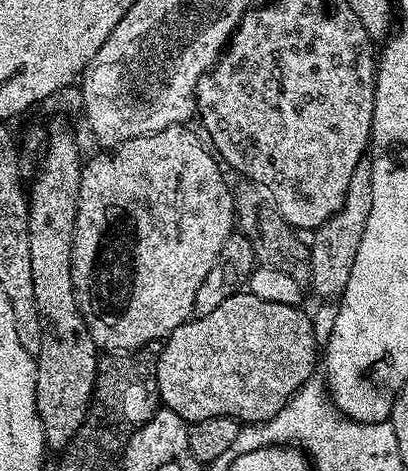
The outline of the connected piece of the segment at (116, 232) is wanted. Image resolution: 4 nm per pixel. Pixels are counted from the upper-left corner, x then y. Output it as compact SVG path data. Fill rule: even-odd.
M182 124L182 125L179 125L179 126L168 126L168 127L167 127L167 128L163 128L163 129L162 129L162 130L160 130L160 131L159 131L159 132L155 132L155 133L154 133L154 134L144 134L144 135L143 135L143 136L139 136L139 137L138 137L138 138L132 138L132 139L131 139L131 140L127 140L127 141L126 141L126 142L123 142L123 143L121 143L121 145L120 145L120 146L114 146L114 147L112 147L112 149L110 149L110 150L109 150L109 151L108 151L108 152L101 152L101 153L105 153L105 154L97 154L97 155L95 155L95 156L94 156L94 158L93 158L93 159L91 159L91 160L90 160L90 162L89 162L89 159L88 159L88 161L86 161L86 162L85 162L85 163L84 163L84 165L82 165L82 168L81 168L81 179L80 179L80 180L79 180L79 204L78 204L78 205L77 205L77 215L76 215L76 216L75 216L75 236L74 236L74 237L73 237L73 291L74 291L74 292L75 292L75 300L76 300L76 301L77 301L77 307L78 307L78 308L79 308L79 312L80 312L80 313L81 313L81 315L82 315L82 316L83 316L83 320L84 320L84 321L85 321L85 323L86 323L86 324L87 324L87 332L91 332L91 340L92 340L92 341L93 341L93 342L94 342L94 343L95 343L95 344L96 344L96 345L97 345L97 348L98 348L98 351L101 351L101 352L128 352L128 351L130 351L130 350L140 350L140 349L142 349L142 348L145 348L145 347L148 347L148 346L149 346L149 345L150 345L150 344L153 344L153 341L155 341L155 340L156 340L156 338L158 338L158 340L164 340L164 339L166 339L166 338L168 338L168 337L169 337L169 334L170 334L170 333L171 333L171 332L172 332L172 330L174 330L174 329L175 329L175 328L179 328L179 327L180 327L180 326L182 326L182 325L183 325L183 324L184 324L184 322L187 322L187 321L189 321L189 319L190 319L190 318L192 318L192 317L194 317L194 313L193 313L193 305L194 305L194 304L195 304L195 292L199 292L199 284L203 284L203 279L205 279L205 278L206 278L206 277L207 277L207 272L211 272L211 268L215 268L215 264L216 264L216 263L217 263L217 261L218 261L218 260L219 260L219 252L223 252L223 244L224 244L224 243L225 243L225 241L226 241L226 240L228 240L228 239L229 239L229 236L230 236L230 234L232 234L232 233L234 233L234 230L235 230L235 211L234 211L234 209L233 209L233 192L232 192L232 189L231 189L231 186L230 186L230 183L228 183L228 184L227 184L227 183L225 183L225 174L226 174L226 171L225 171L225 170L224 170L224 169L223 169L223 166L222 166L222 163L221 163L221 162L220 162L220 161L218 161L218 159L217 159L217 158L216 158L216 157L215 157L215 154L214 154L214 151L213 151L213 150L212 150L212 149L210 149L210 147L209 147L209 146L208 146L208 145L206 145L206 143L205 143L205 142L204 142L204 141L203 141L203 138L202 138L202 135L201 135L201 134L200 134L200 133L198 133L198 134L199 134L199 135L197 135L197 134L196 134L196 132L195 132L195 131L193 131L193 130L188 130L188 129L189 129L189 128L190 128L190 127L189 127L189 126L188 126L188 125L185 125L185 124Z

